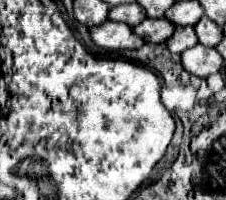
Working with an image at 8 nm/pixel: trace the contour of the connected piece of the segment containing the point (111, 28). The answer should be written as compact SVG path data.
M105 21L99 27L91 29L91 37L99 47L105 49L139 49L145 45L145 41L141 41L141 37L137 37L137 33L133 33L133 27L125 25L125 23L113 23L113 21Z

